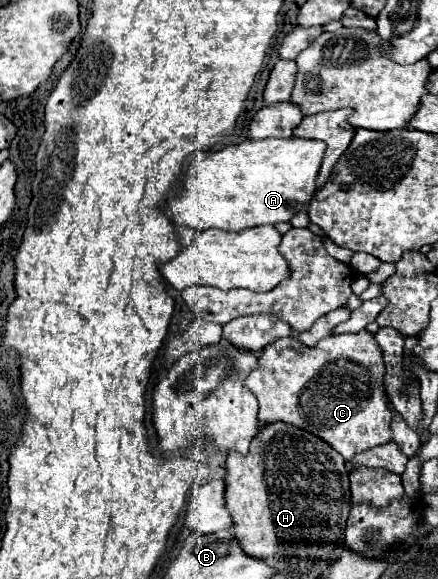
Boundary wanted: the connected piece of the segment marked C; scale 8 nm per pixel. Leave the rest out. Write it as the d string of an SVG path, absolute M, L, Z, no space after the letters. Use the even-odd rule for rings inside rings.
M366 330L358 334L330 336L324 342L338 342L338 348L330 352L328 346L306 348L294 336L278 338L276 342L264 348L262 356L258 358L258 366L248 374L244 386L260 402L260 410L258 410L260 428L274 422L284 422L284 424L298 426L300 430L310 430L310 434L322 438L346 460L350 460L358 452L364 452L372 446L392 440L392 432L390 432L392 412L386 406L386 396L382 386L382 378L384 378L382 350L374 342L374 336Z

